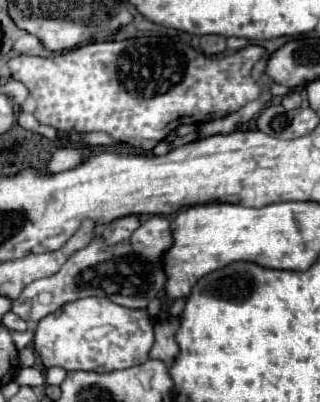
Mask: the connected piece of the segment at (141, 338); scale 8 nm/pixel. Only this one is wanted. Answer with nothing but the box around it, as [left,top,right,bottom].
[34,298,154,372]

